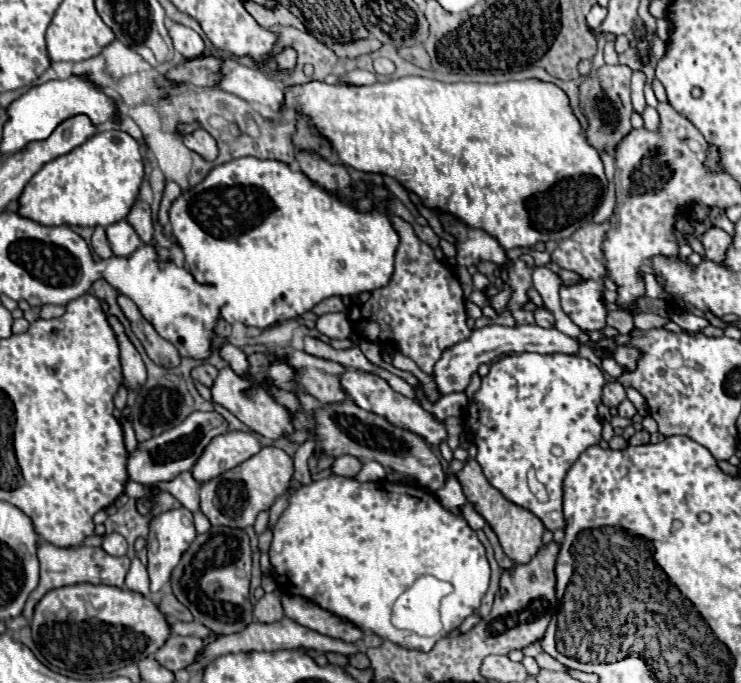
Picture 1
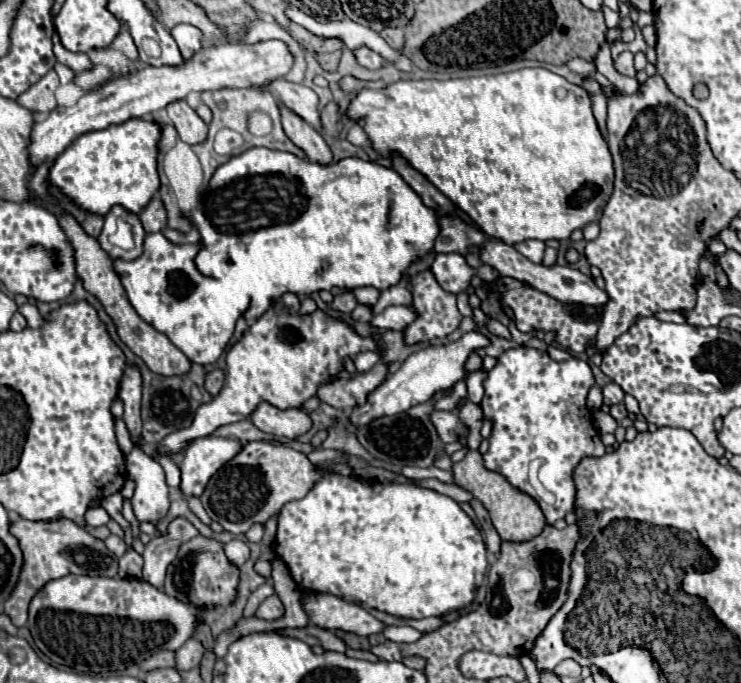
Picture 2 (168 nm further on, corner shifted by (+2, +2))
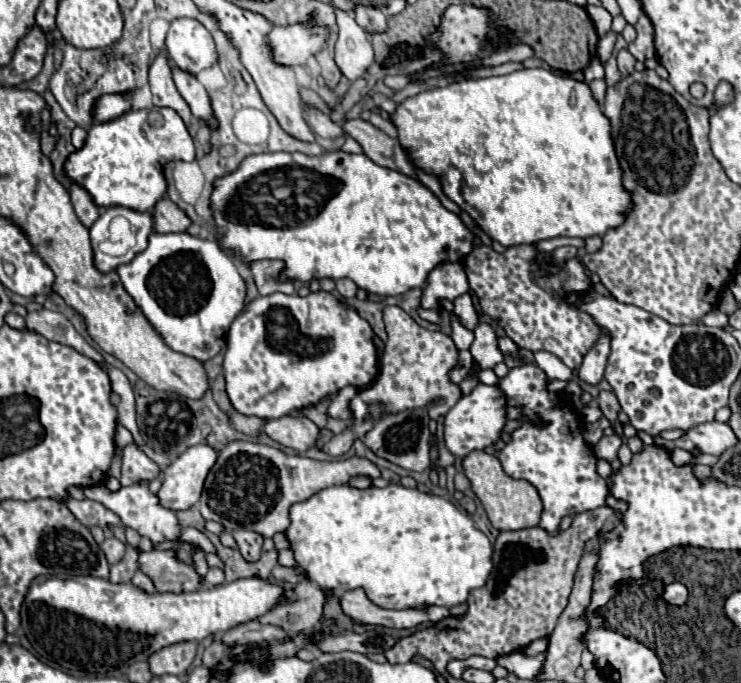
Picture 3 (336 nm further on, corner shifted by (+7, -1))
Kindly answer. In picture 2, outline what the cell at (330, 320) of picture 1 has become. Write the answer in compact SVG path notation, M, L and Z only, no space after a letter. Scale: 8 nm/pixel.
M346 292L346 294L340 294L340 296L334 296L334 302L332 302L332 308L336 310L336 312L344 312L344 314L348 314L348 312L352 312L354 308L356 308L356 298L354 298L354 294L352 292Z

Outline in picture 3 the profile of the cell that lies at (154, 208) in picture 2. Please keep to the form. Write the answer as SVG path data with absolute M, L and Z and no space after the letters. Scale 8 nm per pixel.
M167 197L155 205L153 219L155 219L157 233L181 233L181 231L187 231L187 227L191 225L191 219L187 217L187 213L181 211Z

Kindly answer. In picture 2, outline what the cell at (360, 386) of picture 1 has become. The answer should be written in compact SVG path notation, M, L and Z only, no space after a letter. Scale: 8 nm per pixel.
M434 410L430 414L430 420L432 420L432 424L434 424L434 428L444 444L456 442L460 438L460 434L466 434L466 426L458 424L458 416L454 412Z

